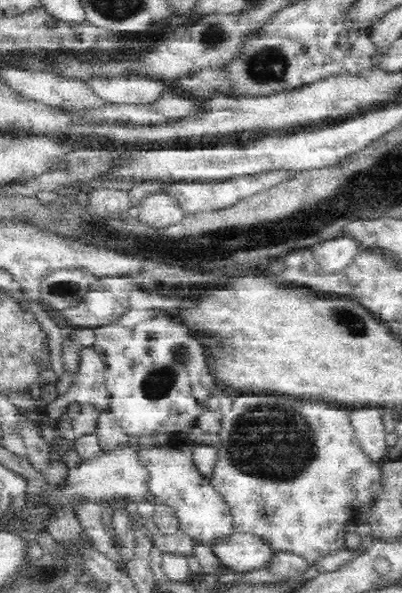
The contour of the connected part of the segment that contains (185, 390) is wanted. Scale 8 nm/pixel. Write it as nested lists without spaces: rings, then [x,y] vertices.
[[[131,309],[121,315],[120,319],[109,325],[94,328],[92,347],[102,360],[104,371],[104,389],[110,409],[116,413],[122,428],[130,436],[146,436],[153,438],[156,433],[195,431],[195,420],[203,413],[201,401],[208,397],[210,385],[216,383],[210,372],[206,371],[206,363],[202,359],[202,348],[190,337],[186,327],[178,327],[168,315],[162,315],[159,309]]]

